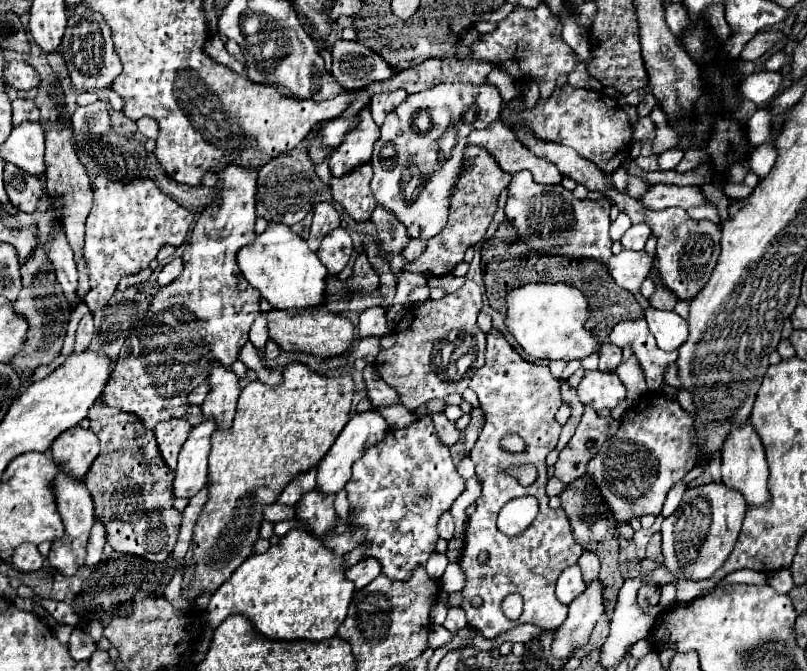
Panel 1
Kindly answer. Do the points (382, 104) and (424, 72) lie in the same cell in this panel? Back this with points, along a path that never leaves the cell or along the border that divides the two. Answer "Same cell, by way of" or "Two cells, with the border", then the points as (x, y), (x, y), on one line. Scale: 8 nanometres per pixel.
Two cells, with the border (371, 100), (372, 98), (374, 98), (375, 95), (398, 90), (405, 90), (408, 94)

